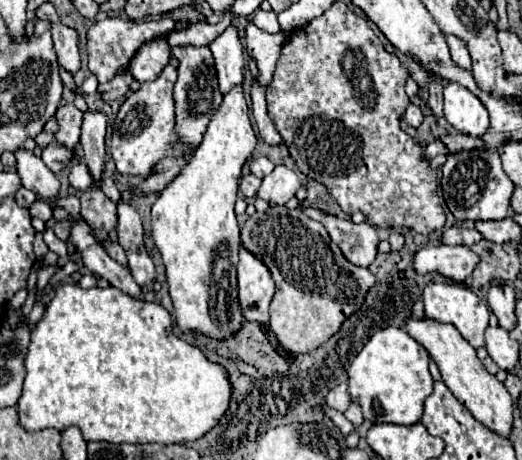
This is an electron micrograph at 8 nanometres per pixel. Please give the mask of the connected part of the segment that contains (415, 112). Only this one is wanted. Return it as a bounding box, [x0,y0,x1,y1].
[404,103,424,127]

